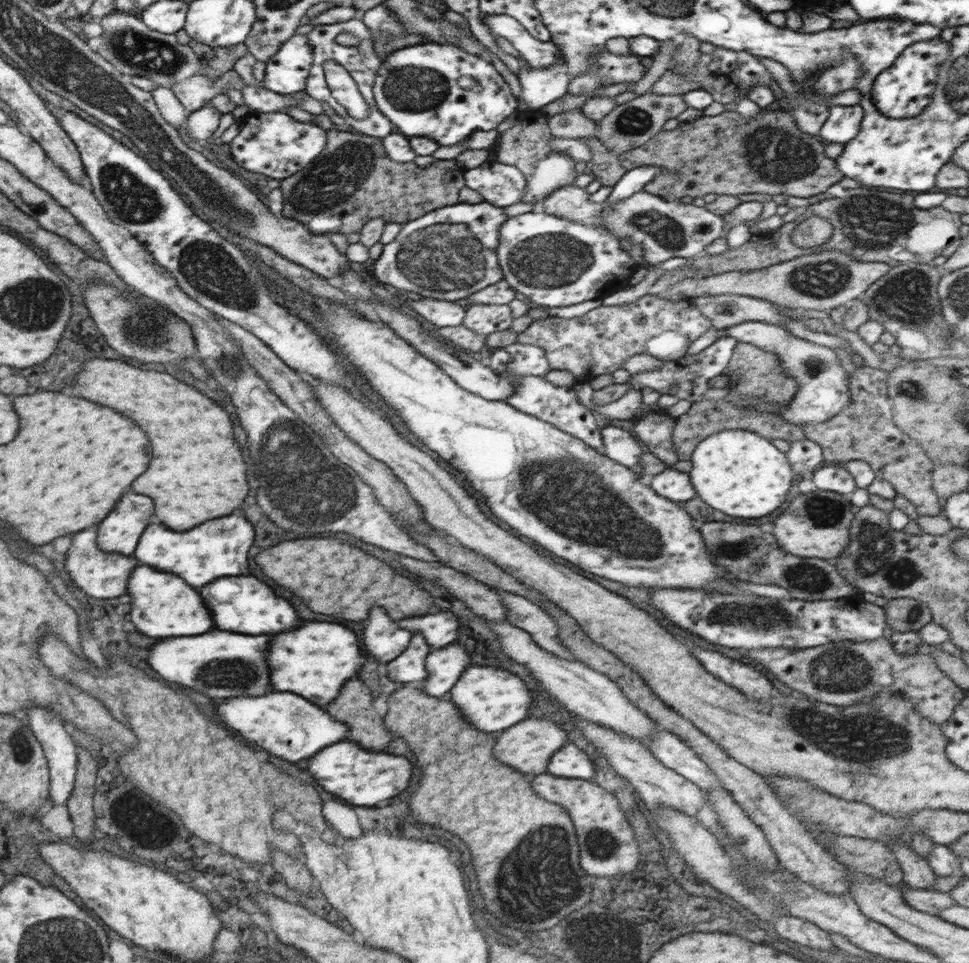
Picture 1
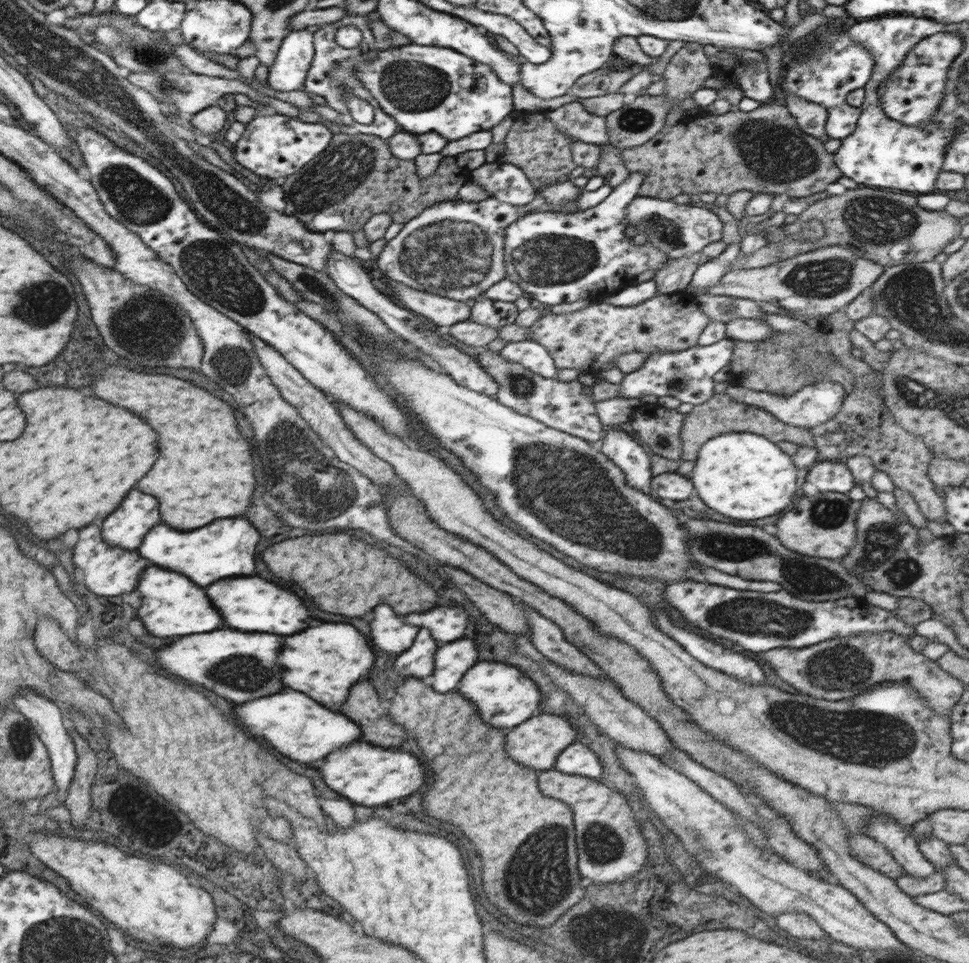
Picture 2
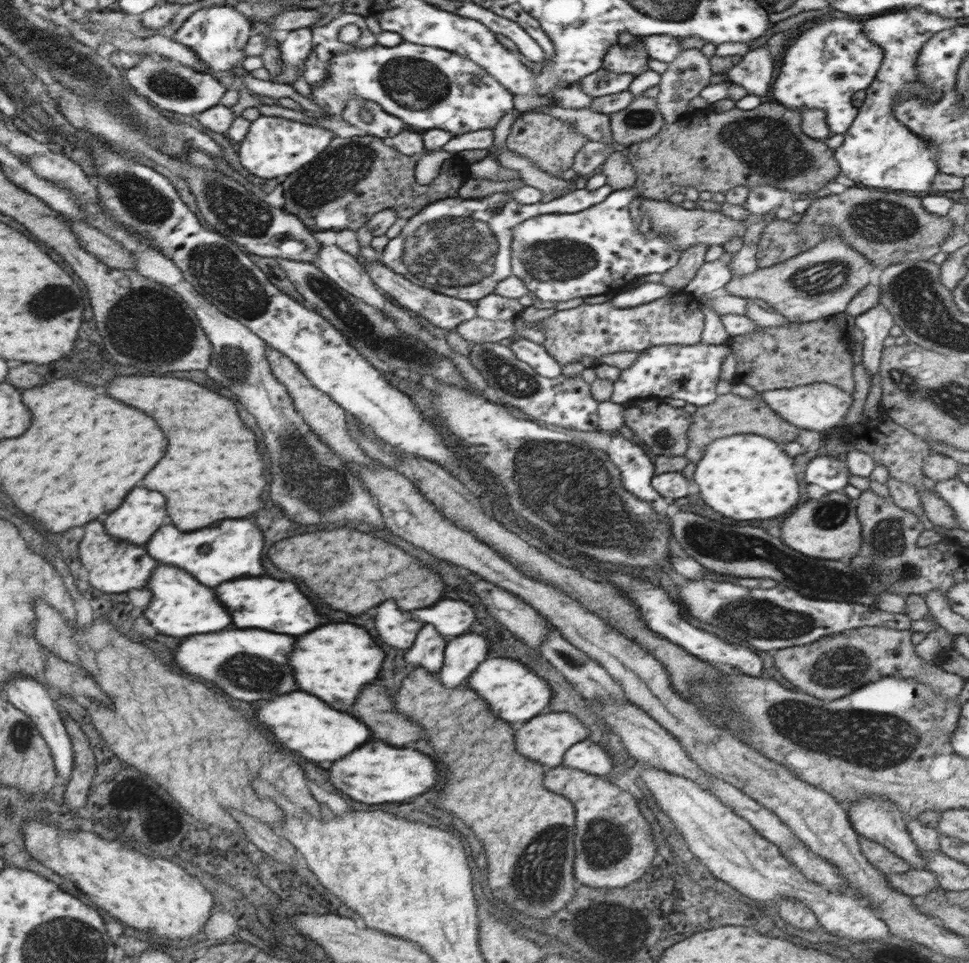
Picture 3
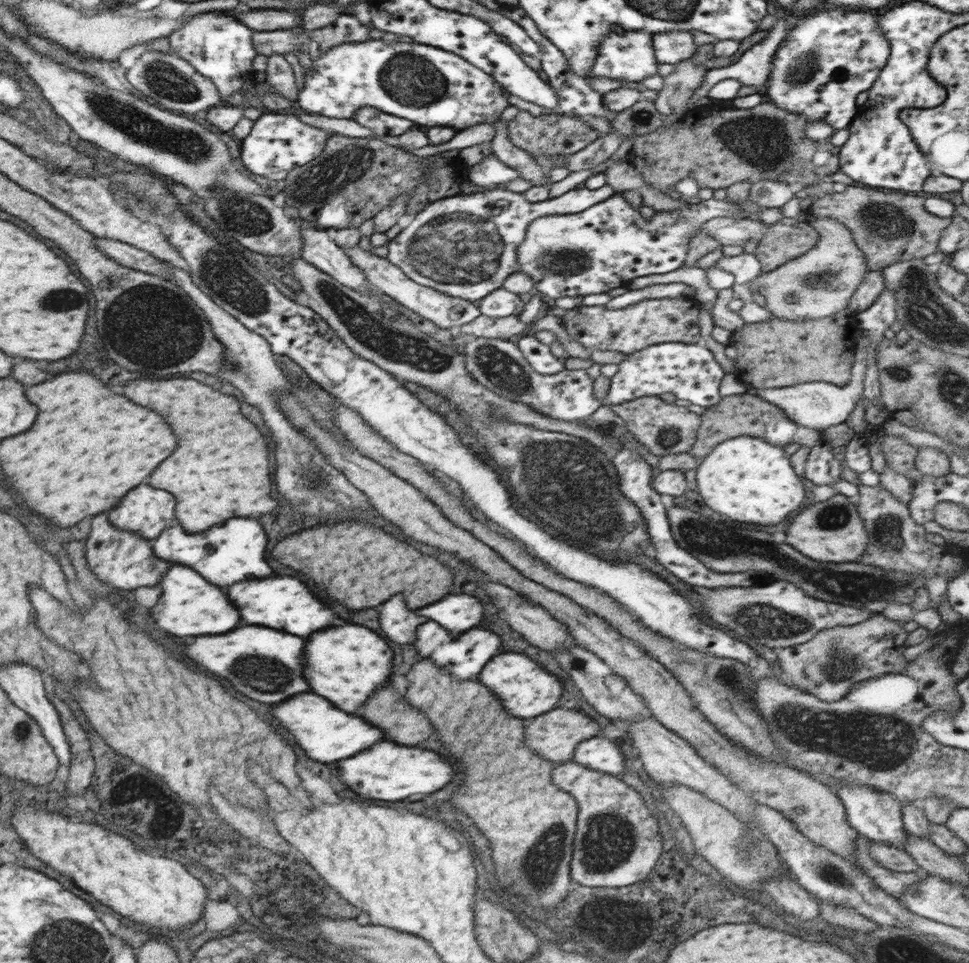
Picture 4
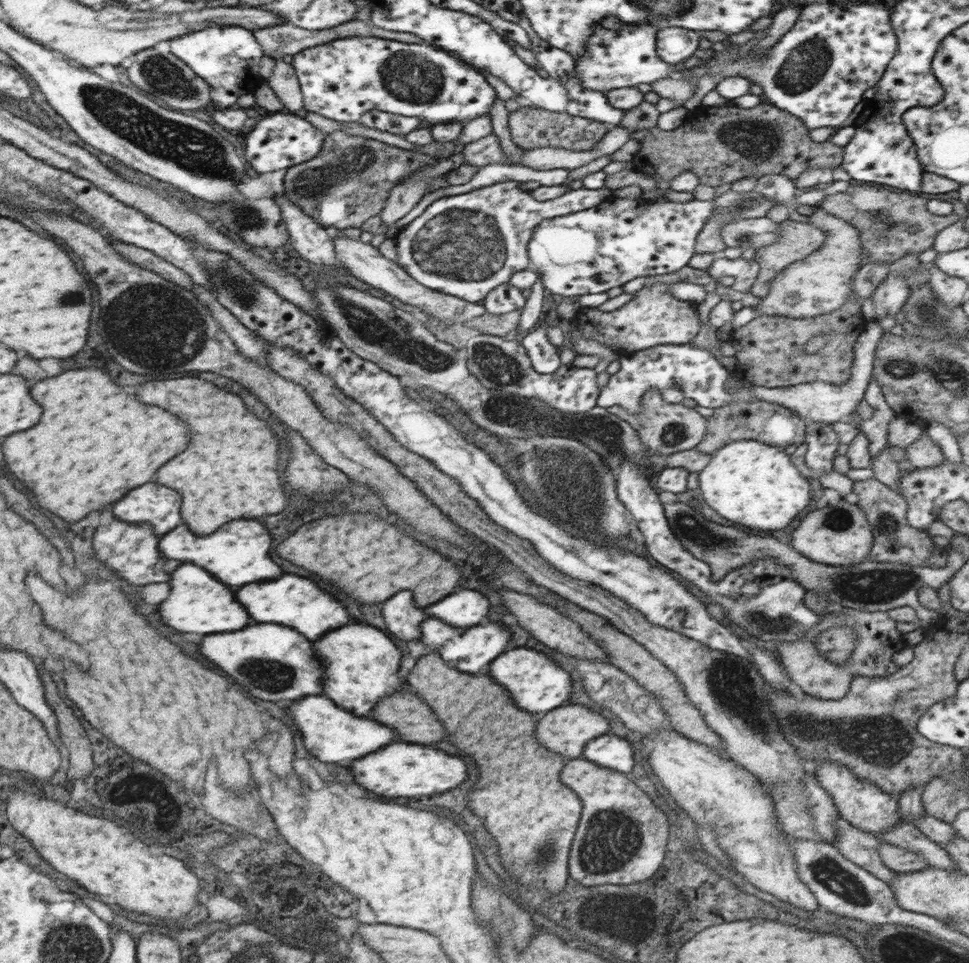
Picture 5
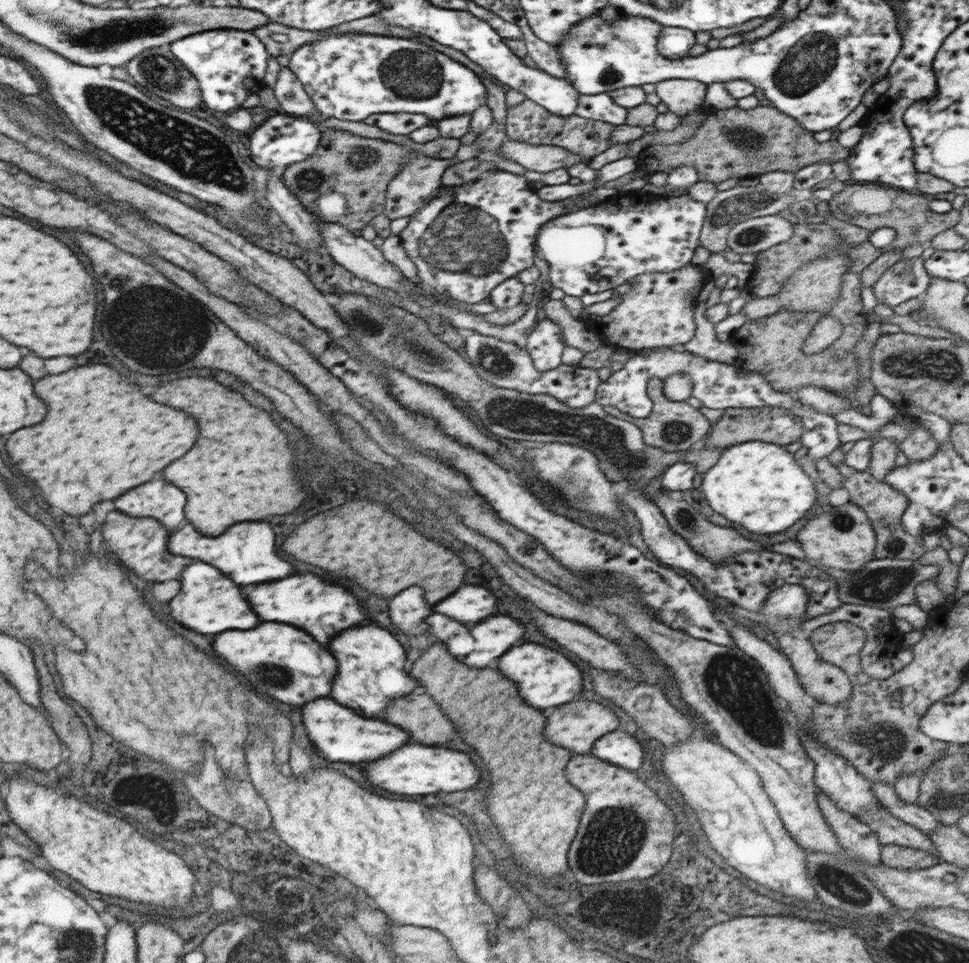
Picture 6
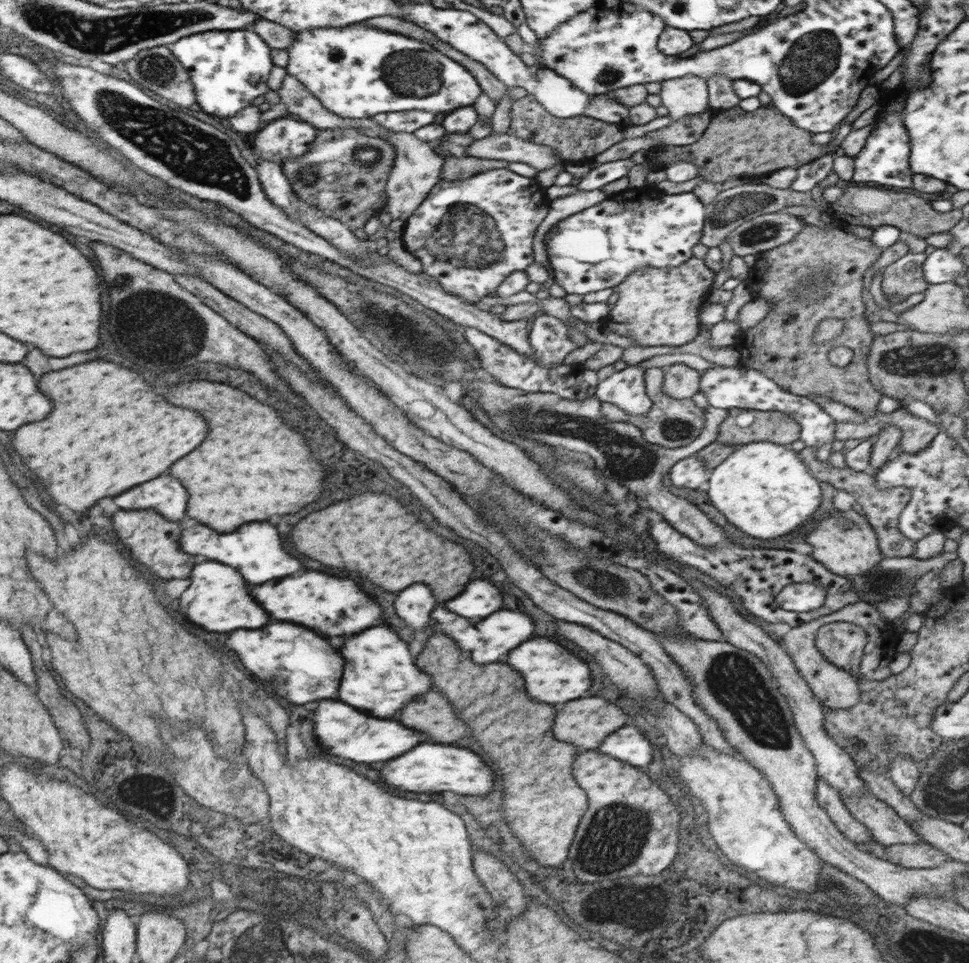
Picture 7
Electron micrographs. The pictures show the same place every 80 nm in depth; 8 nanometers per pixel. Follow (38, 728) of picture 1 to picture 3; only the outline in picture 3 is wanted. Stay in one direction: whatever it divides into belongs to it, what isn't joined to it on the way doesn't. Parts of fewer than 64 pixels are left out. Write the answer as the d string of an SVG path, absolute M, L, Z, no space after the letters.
M16 678L12 680L8 686L4 686L6 690L6 696L8 696L8 702L14 704L14 706L20 706L20 711L30 716L35 722L35 726L39 728L44 740L47 741L47 745L52 749L52 755L56 760L56 771L60 772L60 776L68 778L68 774L72 771L72 764L75 764L75 754L72 754L72 744L70 744L70 738L66 734L67 728L64 728L62 724L62 718L60 718L60 712L54 708L54 702L48 698L46 694L46 688L42 681L36 679L28 680L28 678Z

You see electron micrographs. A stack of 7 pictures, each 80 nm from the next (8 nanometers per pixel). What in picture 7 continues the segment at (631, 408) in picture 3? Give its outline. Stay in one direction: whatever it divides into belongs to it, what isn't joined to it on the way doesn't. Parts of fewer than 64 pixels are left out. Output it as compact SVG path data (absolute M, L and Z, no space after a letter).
M652 367L645 369L645 386L647 395L653 405L647 415L628 414L615 404L609 402L601 403L601 416L614 422L629 422L640 428L644 440L653 445L660 445L668 448L688 446L703 429L705 425L704 411L697 407L690 398L672 398L663 391L663 368Z

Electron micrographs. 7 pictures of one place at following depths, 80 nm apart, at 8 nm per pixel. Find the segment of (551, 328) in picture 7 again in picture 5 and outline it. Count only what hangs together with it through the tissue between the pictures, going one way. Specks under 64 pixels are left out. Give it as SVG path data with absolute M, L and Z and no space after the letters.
M542 324L539 329L532 330L521 340L521 346L526 349L526 353L531 360L532 368L535 369L536 372L542 374L552 374L553 372L556 372L561 365L560 349L553 346L553 344L548 340L548 337L546 337L547 327L548 325Z

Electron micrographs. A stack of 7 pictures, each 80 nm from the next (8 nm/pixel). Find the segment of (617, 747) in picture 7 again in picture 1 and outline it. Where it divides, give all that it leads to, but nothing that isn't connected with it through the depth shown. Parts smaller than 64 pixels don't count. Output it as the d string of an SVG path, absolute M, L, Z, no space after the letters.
M565 744L556 754L545 770L548 774L560 778L578 778L587 780L594 776L594 763L576 745Z

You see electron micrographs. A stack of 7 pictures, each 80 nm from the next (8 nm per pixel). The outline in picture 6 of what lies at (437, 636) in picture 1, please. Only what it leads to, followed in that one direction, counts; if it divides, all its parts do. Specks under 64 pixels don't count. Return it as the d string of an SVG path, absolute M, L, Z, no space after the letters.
M462 584L458 592L434 606L434 612L445 614L458 622L475 624L495 614L497 598L488 588Z

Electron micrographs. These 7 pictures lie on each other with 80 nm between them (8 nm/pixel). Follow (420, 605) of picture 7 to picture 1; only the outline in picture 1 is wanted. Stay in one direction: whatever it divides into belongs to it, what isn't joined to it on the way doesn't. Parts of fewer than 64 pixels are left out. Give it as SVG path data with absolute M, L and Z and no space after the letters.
M374 608L364 628L364 650L380 662L391 662L407 646L413 632L400 628L382 608Z

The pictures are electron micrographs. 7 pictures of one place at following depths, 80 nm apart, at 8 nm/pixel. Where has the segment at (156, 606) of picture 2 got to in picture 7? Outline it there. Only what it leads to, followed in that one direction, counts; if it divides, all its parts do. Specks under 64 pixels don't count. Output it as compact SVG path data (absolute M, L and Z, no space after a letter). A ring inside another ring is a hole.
M202 562L196 564L196 574L192 574L192 584L186 594L180 596L180 614L184 614L184 604L186 616L190 622L202 626L208 632L232 632L240 628L262 628L270 622L270 616L252 600L248 586L244 584L242 576L220 562ZM192 592L192 594L190 594ZM190 594L190 598L188 598Z

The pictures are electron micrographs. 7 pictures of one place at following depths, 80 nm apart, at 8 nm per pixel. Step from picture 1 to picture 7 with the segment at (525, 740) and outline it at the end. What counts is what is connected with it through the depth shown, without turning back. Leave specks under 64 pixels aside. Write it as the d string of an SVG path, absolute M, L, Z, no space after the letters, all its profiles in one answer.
M602 697L580 698L564 704L556 711L551 732L560 742L577 746L578 750L596 751L599 744L610 734L627 725L628 717L624 712Z

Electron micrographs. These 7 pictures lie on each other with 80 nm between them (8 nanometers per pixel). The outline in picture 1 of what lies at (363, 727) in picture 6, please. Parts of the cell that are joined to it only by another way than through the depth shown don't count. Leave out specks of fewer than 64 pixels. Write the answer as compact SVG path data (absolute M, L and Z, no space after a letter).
M272 692L256 698L230 698L214 706L214 712L228 728L240 734L246 742L256 744L278 758L282 754L282 760L288 762L298 762L314 756L318 750L344 740L348 732L346 724L334 720L322 708L310 704L298 694L288 692Z

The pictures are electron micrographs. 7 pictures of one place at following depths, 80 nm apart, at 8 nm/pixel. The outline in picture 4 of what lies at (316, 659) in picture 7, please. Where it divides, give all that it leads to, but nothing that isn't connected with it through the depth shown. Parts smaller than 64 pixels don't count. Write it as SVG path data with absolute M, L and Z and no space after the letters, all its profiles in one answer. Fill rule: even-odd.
M246 626L226 634L200 636L188 644L184 656L206 672L220 676L230 686L252 700L275 703L288 700L294 694L308 692L308 684L302 678L302 650L304 640L286 632L270 630L264 626ZM274 668L274 674L272 674Z

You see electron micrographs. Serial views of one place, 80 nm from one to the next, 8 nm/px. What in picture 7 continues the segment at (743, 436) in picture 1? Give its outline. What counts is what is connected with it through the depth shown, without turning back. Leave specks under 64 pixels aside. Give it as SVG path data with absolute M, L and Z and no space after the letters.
M754 441L747 444L740 445L734 449L734 452L731 452L716 468L712 469L710 480L708 481L708 496L710 496L710 500L712 500L712 504L738 528L738 530L742 530L742 532L746 532L746 534L750 534L750 536L754 536L754 538L778 538L778 536L784 536L784 534L788 534L788 532L792 532L792 530L796 530L798 526L802 526L814 512L816 512L816 508L818 508L818 504L820 504L820 484L818 484L818 480L814 478L814 476L810 476L808 474L808 470L806 470L807 466L802 464L802 460L799 459L799 455L796 451L790 449L788 445L778 445L773 442L766 441Z

